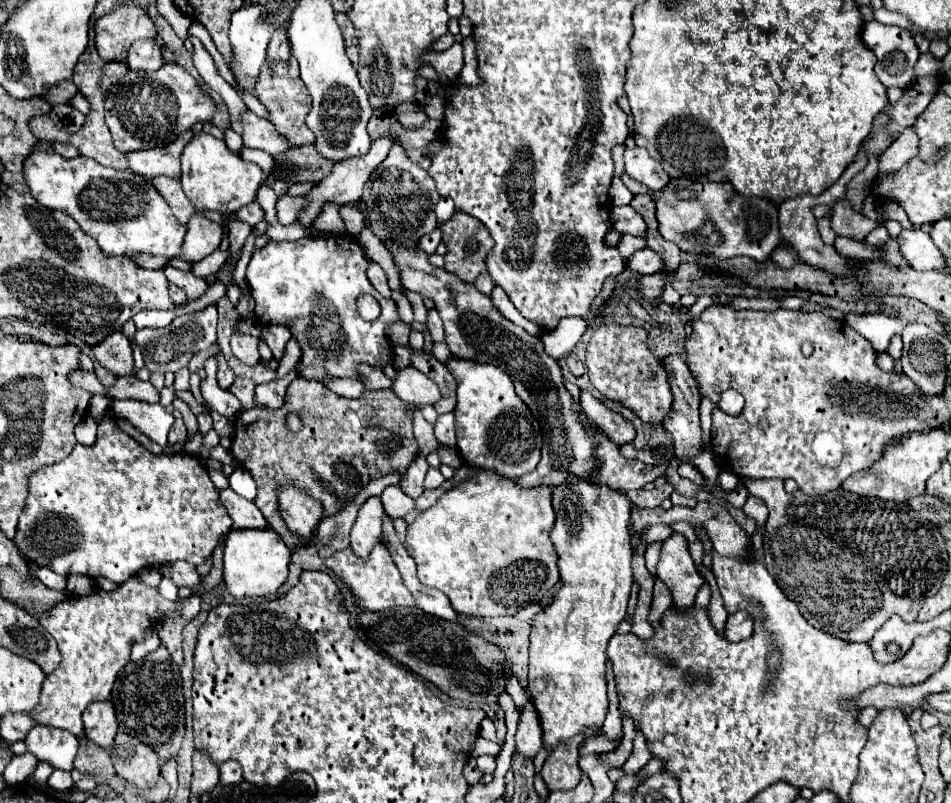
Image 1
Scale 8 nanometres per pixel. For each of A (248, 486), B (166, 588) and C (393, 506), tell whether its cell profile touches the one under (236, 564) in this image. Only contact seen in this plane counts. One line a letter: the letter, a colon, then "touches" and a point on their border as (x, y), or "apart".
A: apart
B: apart
C: apart

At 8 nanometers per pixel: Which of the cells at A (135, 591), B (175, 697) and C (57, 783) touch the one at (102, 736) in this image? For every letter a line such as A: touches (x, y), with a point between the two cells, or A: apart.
A: touches (85, 709)
B: touches (115, 713)
C: apart

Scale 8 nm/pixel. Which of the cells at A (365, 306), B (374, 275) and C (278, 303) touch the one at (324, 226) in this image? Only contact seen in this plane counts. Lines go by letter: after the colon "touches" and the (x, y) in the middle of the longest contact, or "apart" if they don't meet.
A: apart
B: apart
C: touches (328, 234)

